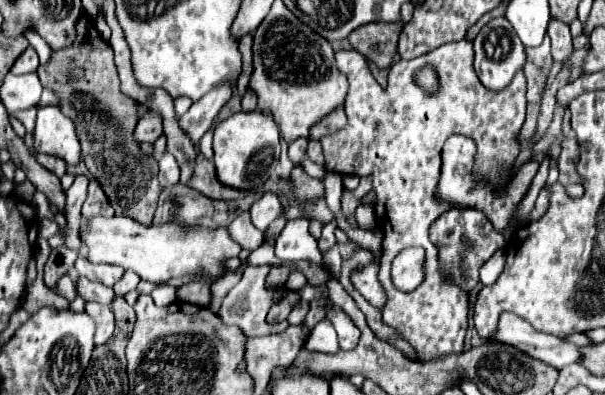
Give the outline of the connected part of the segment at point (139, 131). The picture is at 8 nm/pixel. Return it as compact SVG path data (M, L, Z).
M147 109L135 129L135 139L139 143L155 143L155 139L163 133L163 125L161 125L161 115L153 109Z

